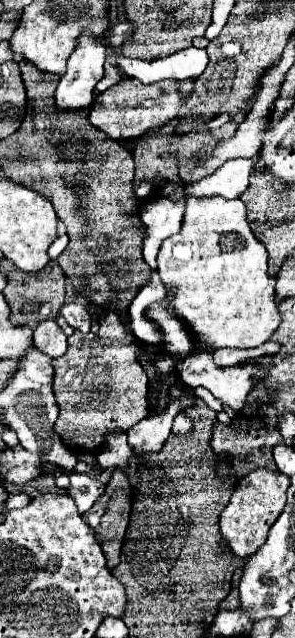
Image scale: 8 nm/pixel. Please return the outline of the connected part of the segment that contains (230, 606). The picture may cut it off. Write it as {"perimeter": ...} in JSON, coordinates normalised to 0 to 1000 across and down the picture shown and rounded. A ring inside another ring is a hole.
{"perimeter":[[[786,918],[780,931],[753,940],[753,947],[739,950],[739,959],[759,959],[759,956],[800,956],[814,950],[807,944],[807,918]]]}

